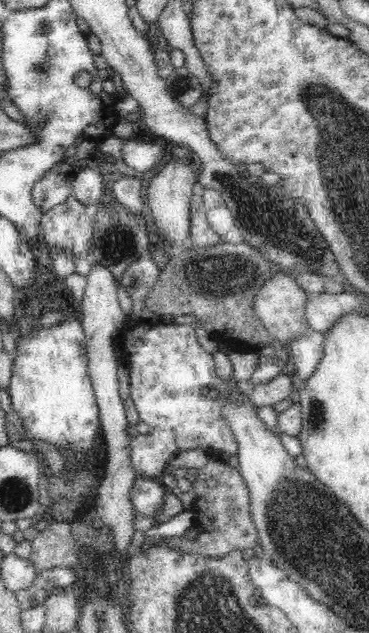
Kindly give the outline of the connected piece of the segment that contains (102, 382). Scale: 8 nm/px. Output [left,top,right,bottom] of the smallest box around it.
[81,265,136,567]

